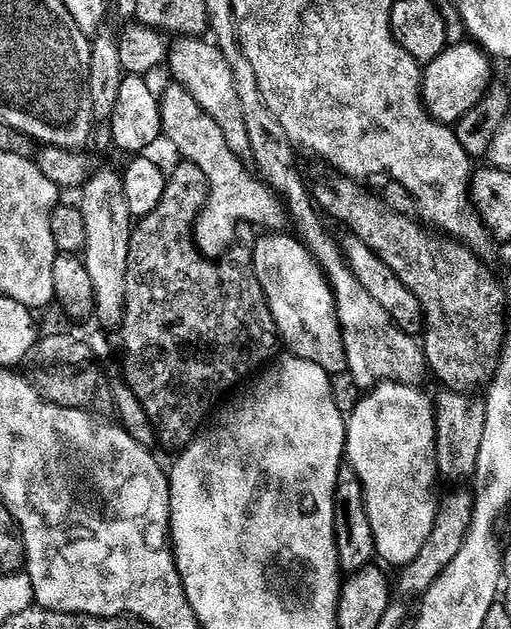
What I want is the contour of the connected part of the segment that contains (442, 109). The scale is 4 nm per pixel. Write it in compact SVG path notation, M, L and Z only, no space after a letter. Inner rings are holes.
M450 44L435 60L428 62L423 73L423 101L436 121L456 126L462 117L475 108L490 92L489 80L493 69L488 65L487 54L476 44Z

